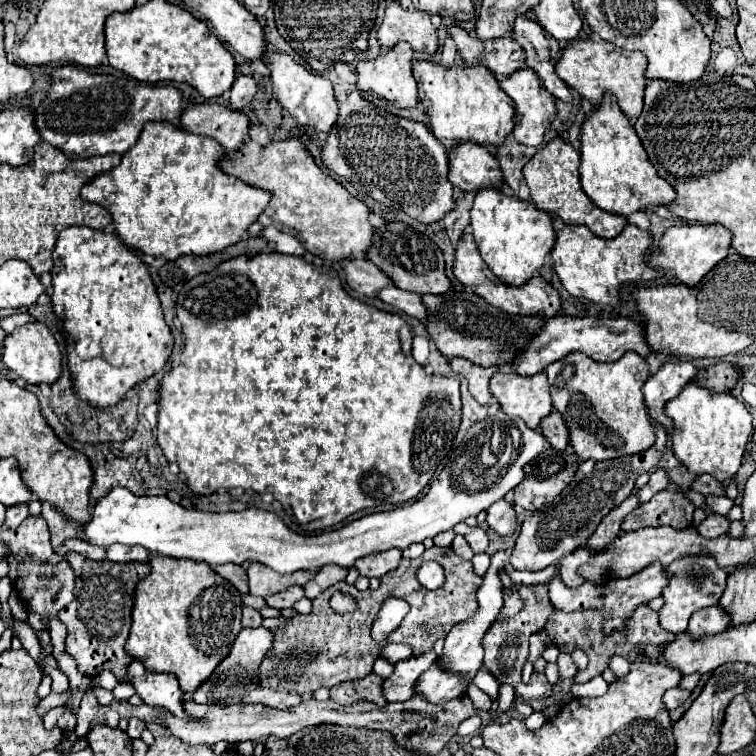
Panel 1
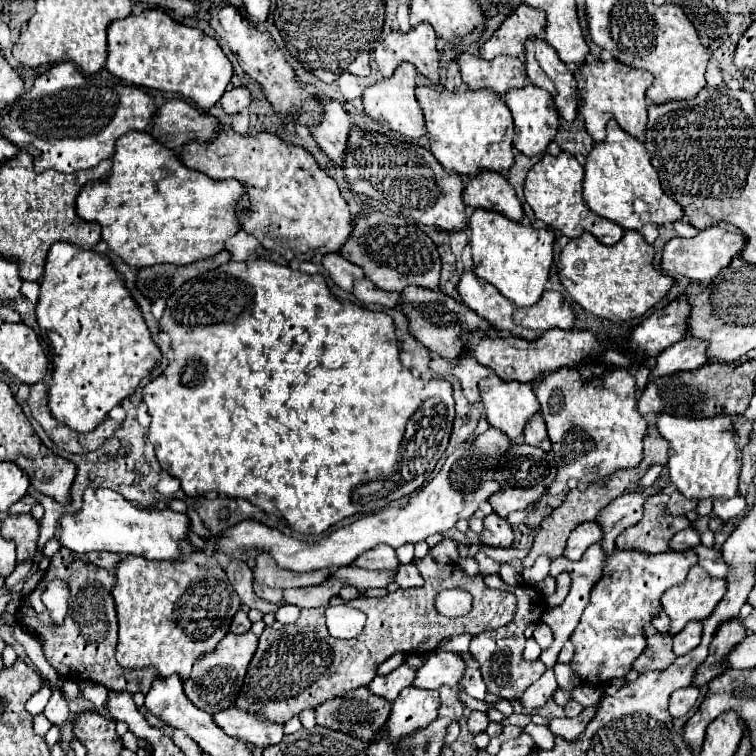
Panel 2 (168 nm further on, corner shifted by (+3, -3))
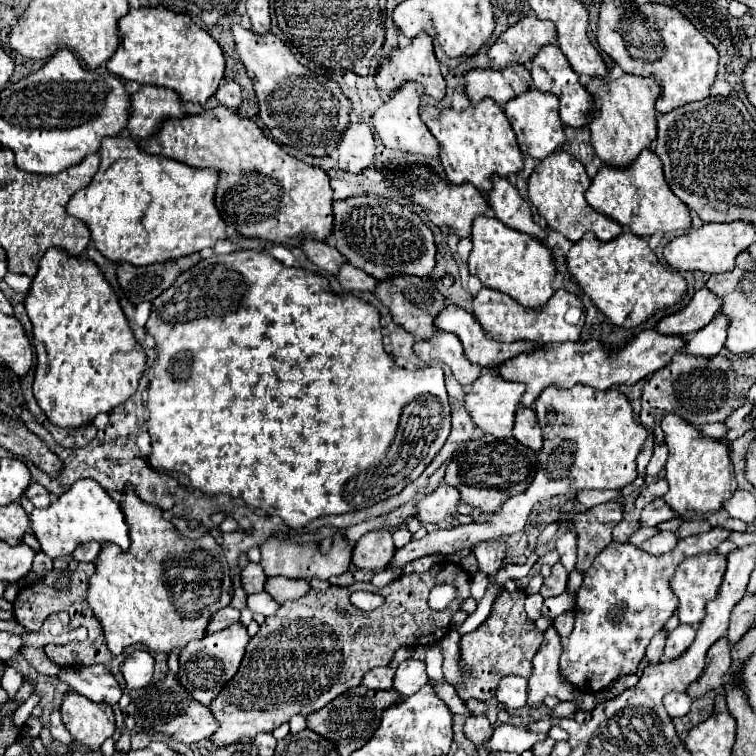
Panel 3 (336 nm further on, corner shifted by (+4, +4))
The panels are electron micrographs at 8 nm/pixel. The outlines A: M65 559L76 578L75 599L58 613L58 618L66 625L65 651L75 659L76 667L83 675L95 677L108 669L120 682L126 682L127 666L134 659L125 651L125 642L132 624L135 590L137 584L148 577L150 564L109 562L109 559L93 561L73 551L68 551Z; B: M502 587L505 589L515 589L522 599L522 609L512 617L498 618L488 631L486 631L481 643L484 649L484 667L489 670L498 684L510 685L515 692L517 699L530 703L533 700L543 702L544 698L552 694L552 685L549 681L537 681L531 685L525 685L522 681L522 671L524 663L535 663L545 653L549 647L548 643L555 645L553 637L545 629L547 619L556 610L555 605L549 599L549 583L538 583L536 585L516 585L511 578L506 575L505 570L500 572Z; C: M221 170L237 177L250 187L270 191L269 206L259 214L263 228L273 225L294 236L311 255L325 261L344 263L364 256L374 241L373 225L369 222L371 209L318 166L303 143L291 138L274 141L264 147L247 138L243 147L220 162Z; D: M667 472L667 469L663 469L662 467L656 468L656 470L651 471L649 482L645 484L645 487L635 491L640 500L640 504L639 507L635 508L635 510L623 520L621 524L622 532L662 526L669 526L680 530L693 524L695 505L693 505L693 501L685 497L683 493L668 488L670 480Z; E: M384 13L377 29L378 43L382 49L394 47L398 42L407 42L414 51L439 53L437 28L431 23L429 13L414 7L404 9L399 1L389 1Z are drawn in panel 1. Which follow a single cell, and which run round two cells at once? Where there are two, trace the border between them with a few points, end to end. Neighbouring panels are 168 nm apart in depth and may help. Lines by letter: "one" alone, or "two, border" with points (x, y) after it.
A: one
B: two, border (543, 629), (536, 631), (528, 639), (527, 660)
C: one
D: two, border (667, 488), (659, 490), (648, 500), (640, 503)
E: one

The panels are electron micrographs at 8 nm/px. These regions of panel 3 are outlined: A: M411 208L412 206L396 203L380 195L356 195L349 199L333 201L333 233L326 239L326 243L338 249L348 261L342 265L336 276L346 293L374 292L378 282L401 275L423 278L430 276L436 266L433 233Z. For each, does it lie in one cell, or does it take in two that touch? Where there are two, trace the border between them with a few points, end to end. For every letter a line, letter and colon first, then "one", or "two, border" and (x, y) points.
A: two, border (348, 261), (350, 264), (370, 274), (377, 282)

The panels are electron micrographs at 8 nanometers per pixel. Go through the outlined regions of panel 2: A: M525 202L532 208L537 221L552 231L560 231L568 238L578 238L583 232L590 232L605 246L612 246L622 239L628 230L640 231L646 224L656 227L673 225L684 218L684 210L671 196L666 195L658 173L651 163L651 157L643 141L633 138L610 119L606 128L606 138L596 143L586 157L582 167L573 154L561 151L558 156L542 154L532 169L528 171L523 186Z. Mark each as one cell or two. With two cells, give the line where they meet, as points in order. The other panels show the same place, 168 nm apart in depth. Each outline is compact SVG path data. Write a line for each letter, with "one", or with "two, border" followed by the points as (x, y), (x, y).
A: two, border (584, 167), (582, 181), (583, 201), (595, 213), (607, 217), (624, 231)

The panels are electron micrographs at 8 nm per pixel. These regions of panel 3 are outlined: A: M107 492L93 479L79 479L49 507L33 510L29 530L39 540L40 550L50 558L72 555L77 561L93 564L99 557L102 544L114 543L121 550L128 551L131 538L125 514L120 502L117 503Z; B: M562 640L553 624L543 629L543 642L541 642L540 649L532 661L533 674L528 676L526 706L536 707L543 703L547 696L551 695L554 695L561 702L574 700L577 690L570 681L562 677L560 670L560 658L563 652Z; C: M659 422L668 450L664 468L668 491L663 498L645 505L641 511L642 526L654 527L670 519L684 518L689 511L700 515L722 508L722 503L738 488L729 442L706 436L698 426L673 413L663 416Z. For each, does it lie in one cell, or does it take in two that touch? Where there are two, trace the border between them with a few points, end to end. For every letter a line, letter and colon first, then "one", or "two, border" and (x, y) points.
A: two, border (102, 543), (97, 541), (80, 543), (72, 554)
B: one
C: two, border (662, 498), (671, 508), (678, 517)

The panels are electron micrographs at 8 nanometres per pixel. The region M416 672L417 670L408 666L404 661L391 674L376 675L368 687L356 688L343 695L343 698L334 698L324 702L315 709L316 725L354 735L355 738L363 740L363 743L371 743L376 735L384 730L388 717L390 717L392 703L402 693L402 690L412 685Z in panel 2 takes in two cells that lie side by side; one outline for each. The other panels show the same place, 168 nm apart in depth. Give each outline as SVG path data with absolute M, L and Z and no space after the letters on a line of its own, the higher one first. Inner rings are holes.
M406 661L391 674L379 676L376 675L372 682L368 684L368 689L376 696L385 698L386 701L394 703L395 698L402 693L402 690L412 685L417 670L414 670Z
M367 687L356 688L343 695L343 698L334 698L317 706L315 709L316 725L354 735L355 738L363 740L363 743L371 743L376 735L384 730L388 717L390 717L391 706L391 702L381 696L376 696Z

